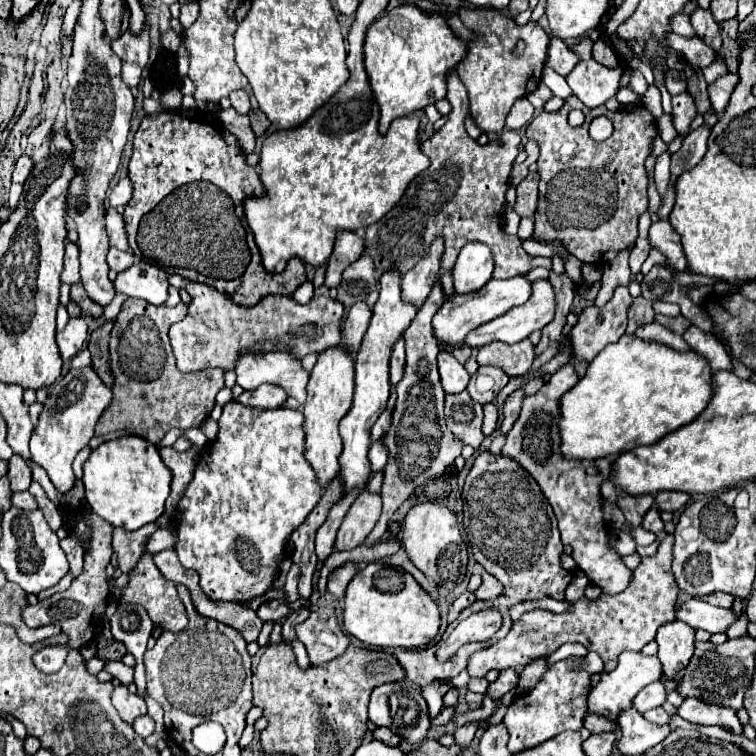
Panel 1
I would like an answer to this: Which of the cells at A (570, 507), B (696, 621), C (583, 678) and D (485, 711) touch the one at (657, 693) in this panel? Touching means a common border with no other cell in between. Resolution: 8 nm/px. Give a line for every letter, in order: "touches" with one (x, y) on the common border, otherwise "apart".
A: apart
B: apart
C: apart
D: apart

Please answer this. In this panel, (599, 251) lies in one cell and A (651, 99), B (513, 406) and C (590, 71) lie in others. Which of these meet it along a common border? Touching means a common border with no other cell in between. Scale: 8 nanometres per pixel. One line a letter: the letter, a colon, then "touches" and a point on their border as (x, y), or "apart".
A: touches (648, 110)
B: apart
C: touches (585, 104)

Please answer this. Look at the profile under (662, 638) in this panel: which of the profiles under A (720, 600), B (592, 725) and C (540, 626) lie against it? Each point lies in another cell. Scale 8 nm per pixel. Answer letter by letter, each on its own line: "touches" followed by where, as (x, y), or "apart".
A: apart
B: apart
C: touches (661, 625)

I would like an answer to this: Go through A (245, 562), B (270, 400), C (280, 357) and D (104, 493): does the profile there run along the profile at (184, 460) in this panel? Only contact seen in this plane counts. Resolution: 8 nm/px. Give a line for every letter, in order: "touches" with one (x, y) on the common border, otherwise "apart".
A: touches (188, 484)
B: apart
C: apart
D: touches (171, 478)

